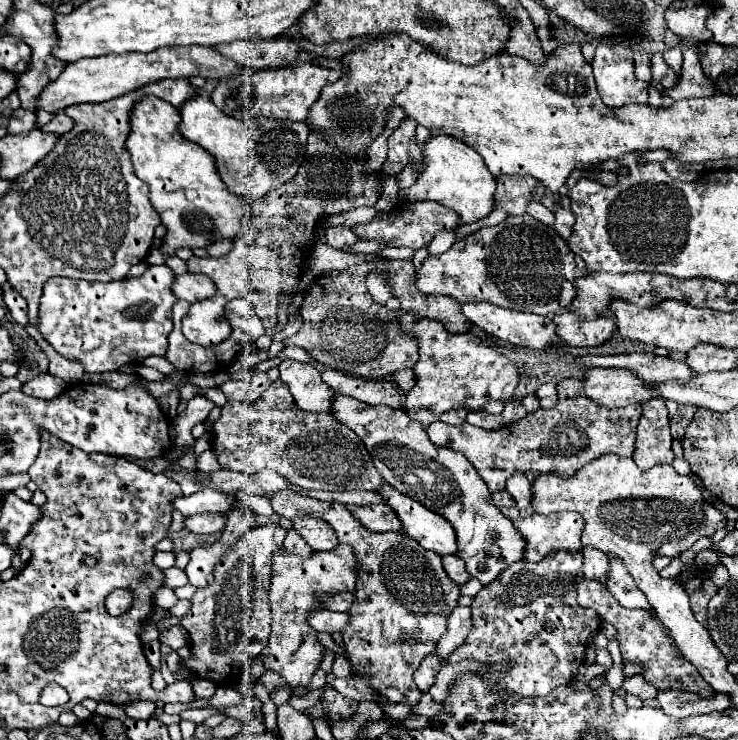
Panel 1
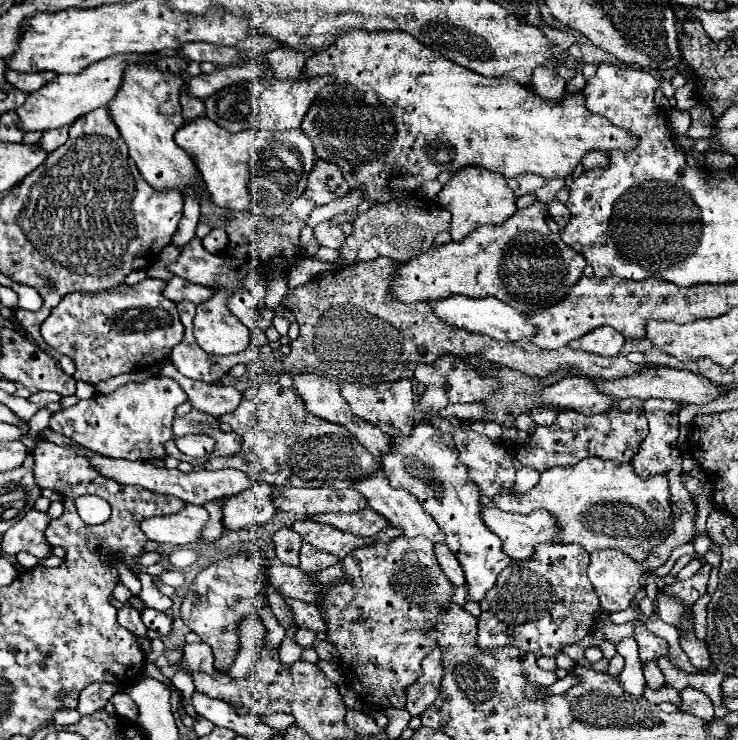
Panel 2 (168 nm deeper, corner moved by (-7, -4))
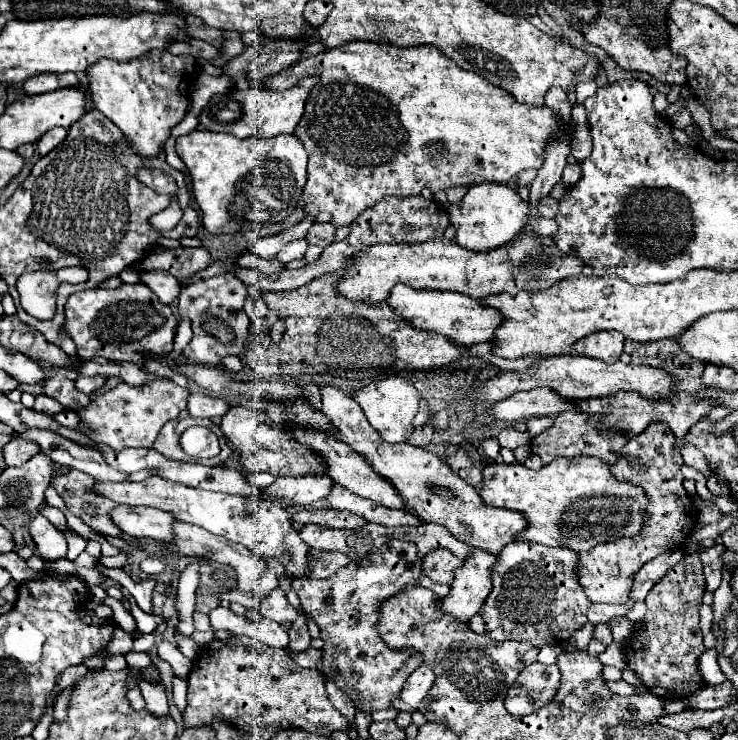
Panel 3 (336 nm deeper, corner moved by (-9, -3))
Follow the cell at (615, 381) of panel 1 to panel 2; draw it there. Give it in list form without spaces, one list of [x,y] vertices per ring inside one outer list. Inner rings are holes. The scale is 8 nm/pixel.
[[[564,377],[558,383],[546,387],[536,403],[572,407],[584,415],[606,415],[618,399],[606,395],[590,377]]]

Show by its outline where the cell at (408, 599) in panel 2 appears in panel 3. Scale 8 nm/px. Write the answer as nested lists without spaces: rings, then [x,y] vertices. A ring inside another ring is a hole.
[[[404,540],[386,542],[380,550],[368,554],[366,558],[352,560],[344,570],[334,574],[334,578],[292,578],[292,590],[302,602],[302,610],[318,624],[320,638],[324,640],[322,662],[318,672],[334,682],[342,692],[350,696],[356,710],[366,714],[390,708],[390,702],[398,698],[406,678],[418,668],[418,654],[394,654],[386,650],[386,644],[378,638],[374,630],[378,622],[378,602],[390,598],[406,584],[418,584],[422,576],[422,560],[416,558],[414,546]]]

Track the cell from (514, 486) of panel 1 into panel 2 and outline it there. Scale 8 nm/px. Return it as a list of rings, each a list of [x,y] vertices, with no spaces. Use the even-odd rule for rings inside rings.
[[[532,467],[518,469],[516,483],[514,483],[514,493],[518,493],[518,495],[528,493],[538,483],[538,477],[540,477],[540,473],[536,469],[532,469]]]

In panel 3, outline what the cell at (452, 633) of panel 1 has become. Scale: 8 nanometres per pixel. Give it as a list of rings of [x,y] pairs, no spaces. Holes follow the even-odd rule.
[[[420,666],[416,668],[410,678],[406,680],[402,692],[400,692],[400,700],[410,704],[412,708],[418,708],[420,700],[428,694],[430,686],[434,682],[434,672],[428,668],[428,666]]]

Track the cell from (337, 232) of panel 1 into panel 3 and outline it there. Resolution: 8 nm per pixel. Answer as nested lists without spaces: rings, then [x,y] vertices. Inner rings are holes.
[[[326,222],[326,224],[314,224],[314,226],[308,230],[306,240],[308,240],[310,244],[316,244],[316,246],[326,248],[328,244],[332,244],[334,232],[336,232],[336,228],[330,226],[330,222]]]

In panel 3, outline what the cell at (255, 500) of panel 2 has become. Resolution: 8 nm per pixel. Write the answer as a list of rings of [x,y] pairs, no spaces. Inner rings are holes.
[[[306,474],[296,478],[276,478],[274,484],[270,484],[260,498],[266,500],[278,500],[284,506],[290,504],[312,504],[322,498],[326,498],[332,490],[332,478],[326,474]]]

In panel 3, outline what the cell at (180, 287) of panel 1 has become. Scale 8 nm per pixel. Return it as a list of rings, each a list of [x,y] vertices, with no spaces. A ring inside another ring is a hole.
[[[142,270],[140,282],[146,284],[162,304],[170,304],[180,294],[180,284],[174,276],[166,274],[166,270]]]

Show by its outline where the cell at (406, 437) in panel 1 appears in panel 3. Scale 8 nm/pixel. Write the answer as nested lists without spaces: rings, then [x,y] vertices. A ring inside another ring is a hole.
[[[474,550],[464,566],[454,572],[450,594],[436,600],[436,606],[458,622],[470,622],[470,618],[482,608],[486,594],[490,594],[490,566],[494,566],[494,560],[494,554]]]

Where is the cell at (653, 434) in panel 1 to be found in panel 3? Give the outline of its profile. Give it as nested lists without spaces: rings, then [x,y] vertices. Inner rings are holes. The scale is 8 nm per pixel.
[[[650,426],[638,438],[632,438],[620,452],[618,460],[610,466],[614,478],[622,482],[636,484],[644,490],[648,504],[646,516],[642,520],[642,530],[632,538],[618,538],[594,546],[588,552],[578,554],[578,580],[590,602],[608,602],[624,604],[632,588],[634,574],[648,560],[670,552],[680,550],[696,526],[696,510],[682,486],[682,456],[674,452],[674,436],[666,426]]]

